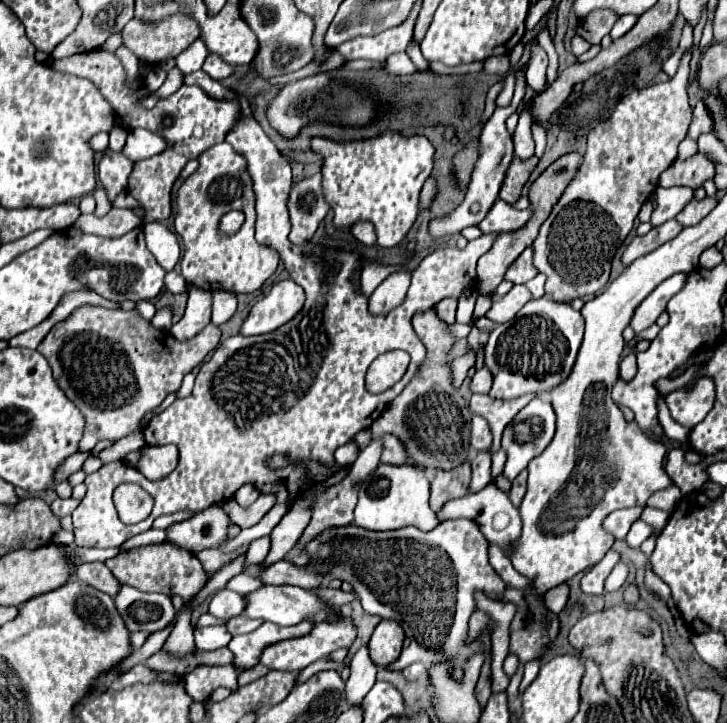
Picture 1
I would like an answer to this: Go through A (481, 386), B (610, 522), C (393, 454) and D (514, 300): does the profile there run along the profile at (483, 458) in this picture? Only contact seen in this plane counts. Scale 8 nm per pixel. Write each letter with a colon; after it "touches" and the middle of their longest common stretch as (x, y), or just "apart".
A: apart
B: apart
C: apart
D: apart

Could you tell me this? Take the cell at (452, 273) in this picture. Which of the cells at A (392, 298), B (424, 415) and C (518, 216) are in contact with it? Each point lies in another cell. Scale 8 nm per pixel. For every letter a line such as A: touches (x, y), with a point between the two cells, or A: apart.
A: touches (396, 306)
B: touches (422, 360)
C: touches (491, 233)

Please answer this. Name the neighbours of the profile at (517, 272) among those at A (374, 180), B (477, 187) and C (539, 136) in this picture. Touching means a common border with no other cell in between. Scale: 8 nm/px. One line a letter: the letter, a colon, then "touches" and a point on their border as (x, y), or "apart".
A: apart
B: apart
C: apart

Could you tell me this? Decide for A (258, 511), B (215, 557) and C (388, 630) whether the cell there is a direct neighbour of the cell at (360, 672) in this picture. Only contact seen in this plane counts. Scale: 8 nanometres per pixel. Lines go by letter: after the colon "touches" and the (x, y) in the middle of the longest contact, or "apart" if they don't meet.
A: apart
B: apart
C: touches (370, 657)

